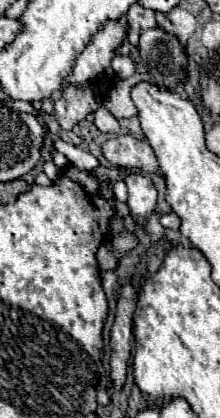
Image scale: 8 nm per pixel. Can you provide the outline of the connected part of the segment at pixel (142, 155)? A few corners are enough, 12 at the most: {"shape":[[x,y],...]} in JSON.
{"shape":[[117,135],[101,145],[121,169],[163,175],[147,141]]}

